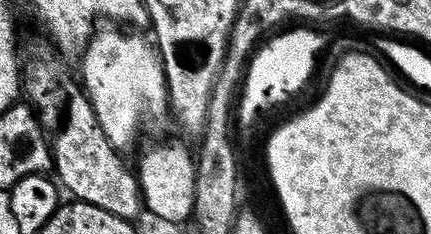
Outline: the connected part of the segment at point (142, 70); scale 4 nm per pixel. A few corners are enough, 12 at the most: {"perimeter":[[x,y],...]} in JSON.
{"perimeter":[[115,24],[79,58],[117,150],[169,110],[156,45]]}

